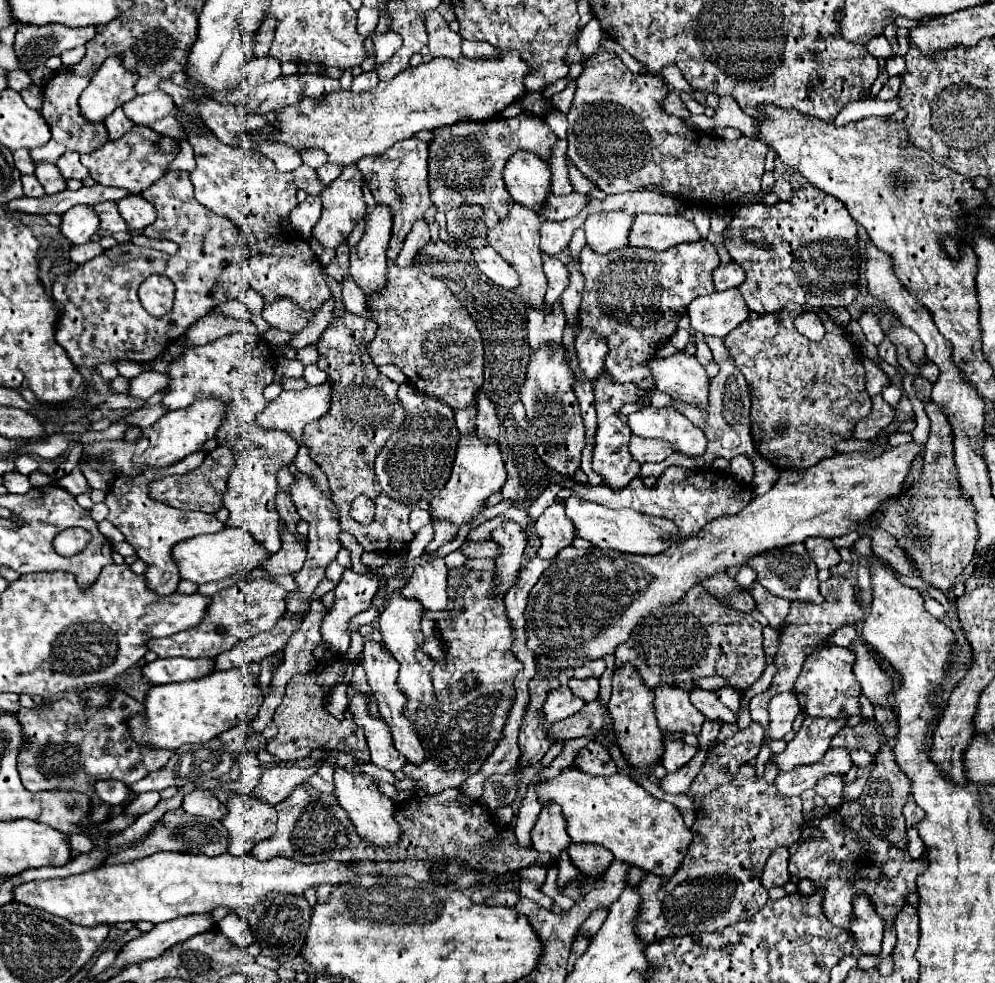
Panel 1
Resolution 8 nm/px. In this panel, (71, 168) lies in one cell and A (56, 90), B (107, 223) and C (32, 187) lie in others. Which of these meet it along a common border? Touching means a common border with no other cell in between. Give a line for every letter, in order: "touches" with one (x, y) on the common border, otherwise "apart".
A: touches (67, 151)
B: apart
C: apart

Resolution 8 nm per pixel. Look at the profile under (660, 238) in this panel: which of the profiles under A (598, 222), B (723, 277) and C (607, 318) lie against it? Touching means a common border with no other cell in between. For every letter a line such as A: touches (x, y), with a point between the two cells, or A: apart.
A: touches (630, 229)
B: apart
C: touches (665, 249)

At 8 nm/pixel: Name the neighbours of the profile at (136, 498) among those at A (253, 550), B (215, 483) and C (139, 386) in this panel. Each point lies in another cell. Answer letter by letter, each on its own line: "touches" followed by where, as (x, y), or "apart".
A: touches (187, 539)
B: touches (167, 503)
C: apart

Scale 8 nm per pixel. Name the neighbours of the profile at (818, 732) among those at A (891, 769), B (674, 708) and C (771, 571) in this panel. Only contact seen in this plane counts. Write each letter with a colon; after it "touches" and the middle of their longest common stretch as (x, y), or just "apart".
A: apart
B: apart
C: apart

